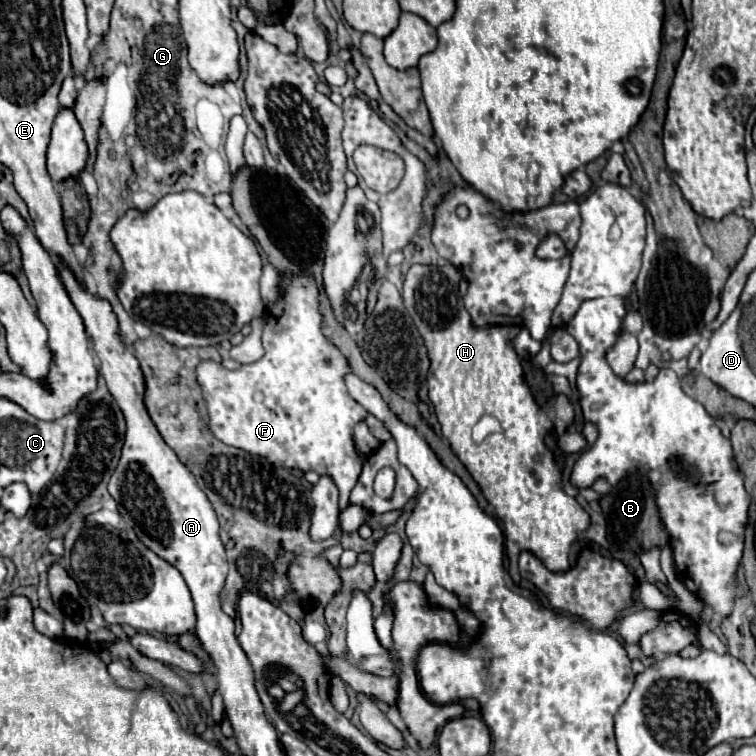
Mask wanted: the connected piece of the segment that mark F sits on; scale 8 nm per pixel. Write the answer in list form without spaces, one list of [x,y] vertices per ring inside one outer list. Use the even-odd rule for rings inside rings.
[[[298,271],[290,281],[280,281],[282,295],[272,303],[264,315],[262,345],[264,357],[256,363],[242,365],[236,371],[224,369],[220,363],[202,361],[198,365],[198,383],[206,399],[210,415],[210,431],[216,439],[230,447],[244,449],[252,455],[262,455],[270,463],[284,465],[288,469],[316,471],[318,475],[330,475],[340,489],[340,509],[348,505],[352,487],[362,471],[362,459],[354,449],[354,425],[368,417],[366,409],[358,405],[344,383],[344,377],[352,373],[348,359],[342,351],[326,339],[322,333],[324,315],[320,311],[320,285],[310,271]]]

